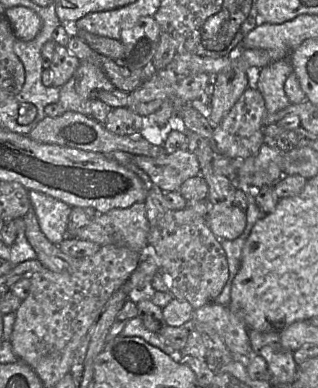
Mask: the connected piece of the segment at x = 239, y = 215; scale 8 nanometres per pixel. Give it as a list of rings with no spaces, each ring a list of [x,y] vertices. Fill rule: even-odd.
[[[235,205],[222,212],[213,212],[210,206],[210,212],[206,215],[206,221],[209,228],[218,238],[233,240],[243,233],[247,223],[247,217],[246,212]]]

